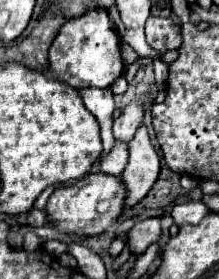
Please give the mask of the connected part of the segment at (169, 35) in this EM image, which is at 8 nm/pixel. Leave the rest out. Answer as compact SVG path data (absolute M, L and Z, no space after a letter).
M150 17L146 21L146 41L158 53L178 49L182 41L180 25L176 25L170 17Z

